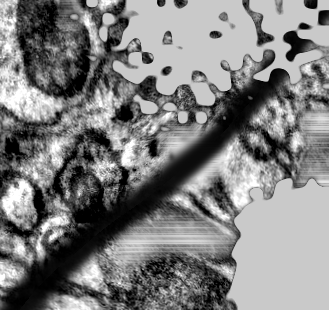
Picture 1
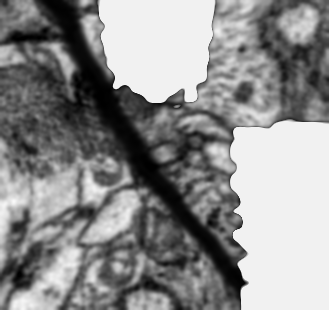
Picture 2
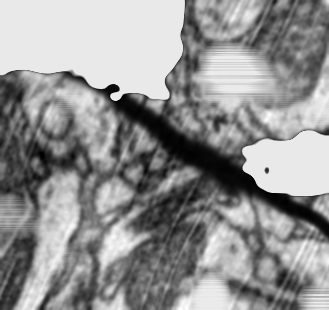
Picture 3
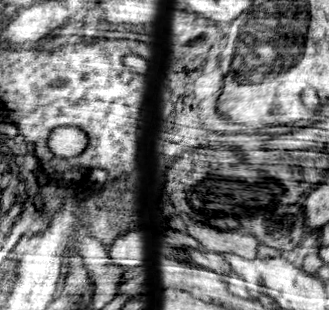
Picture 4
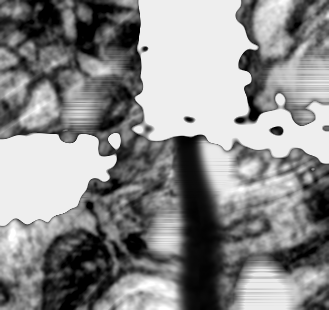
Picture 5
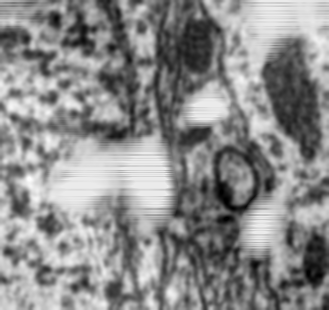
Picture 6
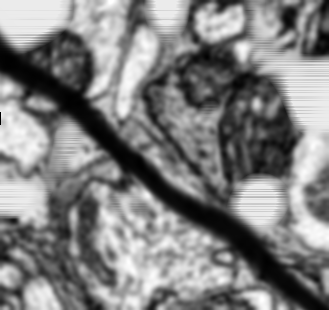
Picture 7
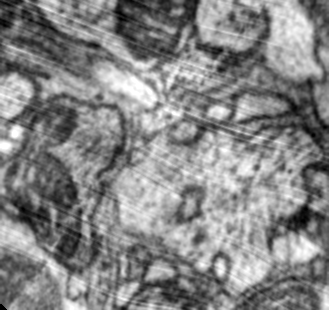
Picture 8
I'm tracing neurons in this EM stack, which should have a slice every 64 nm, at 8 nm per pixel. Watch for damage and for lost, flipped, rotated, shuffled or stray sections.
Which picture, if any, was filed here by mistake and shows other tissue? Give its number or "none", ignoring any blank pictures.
6

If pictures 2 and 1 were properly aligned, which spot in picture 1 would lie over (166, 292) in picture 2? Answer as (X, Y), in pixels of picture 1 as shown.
(37, 194)

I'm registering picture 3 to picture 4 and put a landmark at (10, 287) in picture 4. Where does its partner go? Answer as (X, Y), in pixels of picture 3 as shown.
(18, 276)

